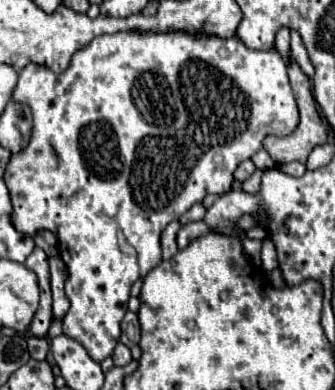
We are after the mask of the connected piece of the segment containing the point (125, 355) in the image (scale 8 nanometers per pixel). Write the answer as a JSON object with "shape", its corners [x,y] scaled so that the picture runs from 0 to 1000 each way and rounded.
{"shape":[[[355,879],[355,885],[343,890],[343,900],[337,900],[331,915],[337,915],[337,931],[343,931],[349,941],[367,941],[367,936],[379,936],[379,931],[391,926],[391,900],[385,900],[379,885]]]}

